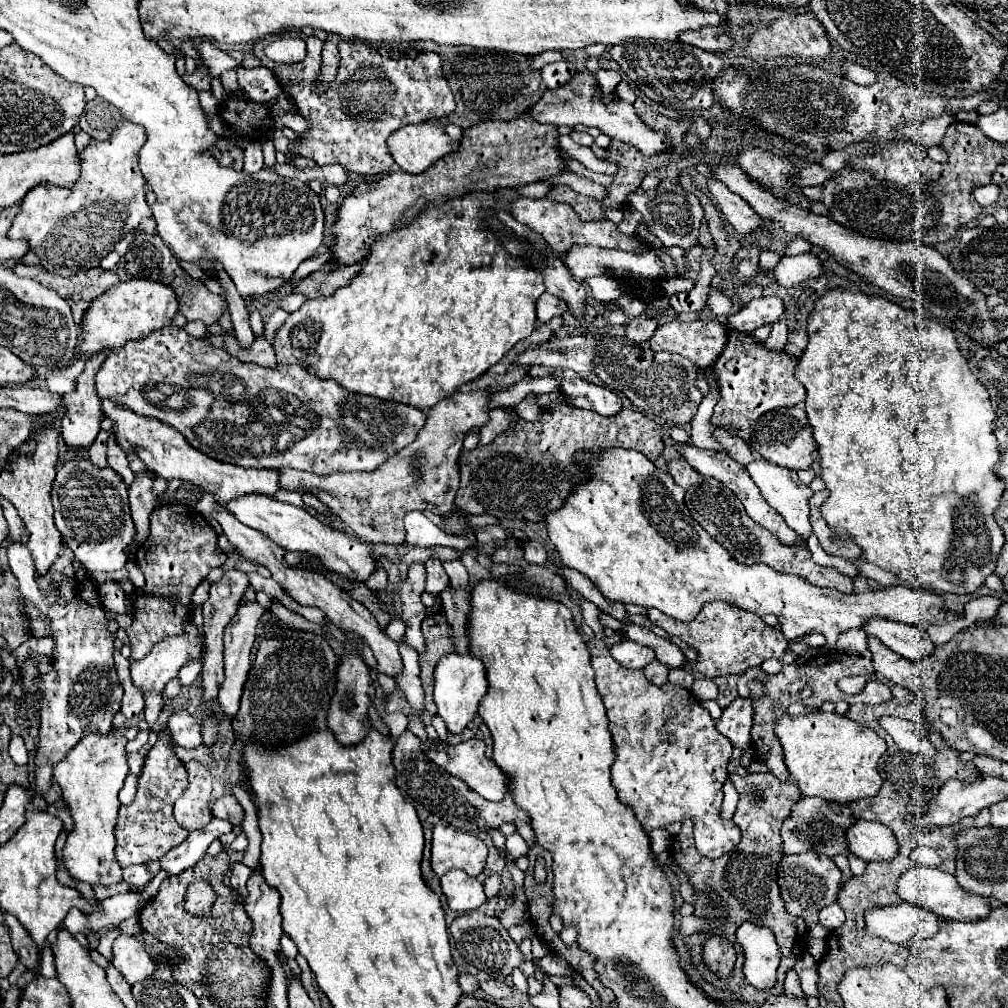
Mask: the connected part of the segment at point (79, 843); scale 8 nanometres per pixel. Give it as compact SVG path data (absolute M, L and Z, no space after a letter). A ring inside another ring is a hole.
M86 735L62 763L54 765L54 779L62 789L64 805L70 809L74 829L68 833L62 849L62 865L76 881L94 885L116 885L122 881L122 867L114 857L116 837L114 827L118 821L120 799L118 793L128 775L126 747L128 739L116 735Z

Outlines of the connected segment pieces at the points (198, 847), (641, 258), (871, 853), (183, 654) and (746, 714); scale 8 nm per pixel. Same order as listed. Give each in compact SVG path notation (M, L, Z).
M213 818L206 829L200 831L192 831L186 841L182 841L182 845L170 849L170 853L166 853L160 859L162 869L170 871L172 875L180 875L184 869L192 867L194 861L200 861L206 853L206 847L220 835L231 832L233 825L226 820Z
M572 245L564 253L564 263L566 263L568 271L572 273L572 277L578 281L584 281L594 275L612 275L612 277L620 277L620 279L622 277L644 277L644 279L654 279L654 281L678 277L674 259L660 249L632 253L632 251L618 251L618 249L602 249L602 247L594 247L594 245Z
M858 819L848 829L850 853L864 861L892 861L898 855L898 841L894 833L874 821Z
M192 621L186 623L182 637L170 637L158 643L144 659L134 661L130 667L132 683L142 693L162 693L166 683L178 675L178 669L188 661L200 657L202 641Z
M736 697L716 721L716 729L728 737L733 747L749 748L752 745L752 700Z

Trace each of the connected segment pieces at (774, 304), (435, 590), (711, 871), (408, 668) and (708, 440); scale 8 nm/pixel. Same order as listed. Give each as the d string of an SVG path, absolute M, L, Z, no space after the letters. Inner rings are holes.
M760 297L752 299L746 307L730 315L726 321L732 331L750 333L752 329L764 323L776 323L782 315L784 315L784 303L778 301L778 297Z
M428 559L424 565L426 565L426 591L438 597L438 593L448 587L448 575L438 559Z
M752 773L752 775L746 775L746 777L730 775L730 779L740 793L738 809L734 813L734 823L742 829L742 839L740 839L738 847L732 849L730 853L718 857L718 859L708 859L708 857L700 855L696 845L694 845L694 837L692 837L692 825L694 823L684 821L680 833L672 839L672 859L688 875L688 881L696 887L698 899L700 899L700 895L706 895L706 893L702 893L704 885L712 885L714 893L718 893L720 907L712 907L712 915L728 915L724 933L730 933L730 937L734 937L738 925L744 923L746 919L756 921L756 923L764 923L774 931L778 947L782 951L782 961L780 961L777 970L776 985L768 991L736 991L736 985L730 985L726 979L718 979L708 969L696 967L696 971L700 971L698 973L698 983L700 985L706 985L706 981L712 981L720 989L732 991L738 999L742 999L746 1003L752 1003L752 1005L760 1005L768 995L783 993L786 971L790 967L794 967L796 957L800 953L804 953L806 945L808 945L806 923L800 917L794 917L786 911L784 899L782 899L780 889L778 889L778 873L776 873L778 865L784 857L780 827L782 827L782 821L790 815L792 805L802 799L802 793L792 781L778 781L772 773ZM754 787L760 789L764 796L763 801L758 804L755 804L754 798L752 798Z
M400 645L400 655L404 661L404 669L394 677L396 687L400 691L404 691L404 695L408 697L408 703L414 711L422 713L424 711L424 689L420 685L420 665L418 665L418 657L412 649L406 649L404 645Z
M714 365L706 367L704 377L706 377L708 383L710 383L710 393L702 399L698 413L694 415L694 419L692 419L692 423L690 423L690 425L692 425L692 443L696 443L696 445L702 447L702 449L722 451L720 445L712 439L712 429L714 429L714 425L710 423L710 417L712 417L712 413L714 413L714 405L716 405L718 399L720 399L720 385L718 385L716 375L712 375L712 373L714 373Z

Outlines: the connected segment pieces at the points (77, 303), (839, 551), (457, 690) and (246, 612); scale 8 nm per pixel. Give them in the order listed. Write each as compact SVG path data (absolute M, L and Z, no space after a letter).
M20 263L20 265L14 265L12 271L18 273L18 277L30 277L30 279L38 281L40 285L54 289L72 307L74 321L78 325L80 325L82 313L88 309L90 301L120 281L120 277L116 273L106 271L102 267L80 271L68 279L64 279L60 275L50 275L48 271L44 271L38 265L22 265Z
M828 489L824 491L818 491L810 497L810 525L812 525L812 531L814 535L818 537L822 549L828 553L828 555L838 555L838 557L844 557L844 559L854 559L854 557L860 557L862 551L858 549L858 545L854 545L850 541L850 537L846 537L846 531L843 529L830 529L826 525L826 521L822 519L820 515L820 505L828 499Z
M470 649L466 653L450 653L444 655L434 671L434 701L438 705L438 715L446 721L448 731L460 733L478 713L478 705L488 691L488 679L482 659L478 659Z
M248 603L246 607L238 609L238 613L234 615L234 619L230 621L230 625L224 631L224 675L226 677L218 691L218 703L220 703L220 713L228 719L232 719L240 707L242 687L244 687L244 681L246 681L248 669L250 669L250 649L254 645L256 625L258 625L258 619L262 613L264 613L264 609L260 607L260 603Z

